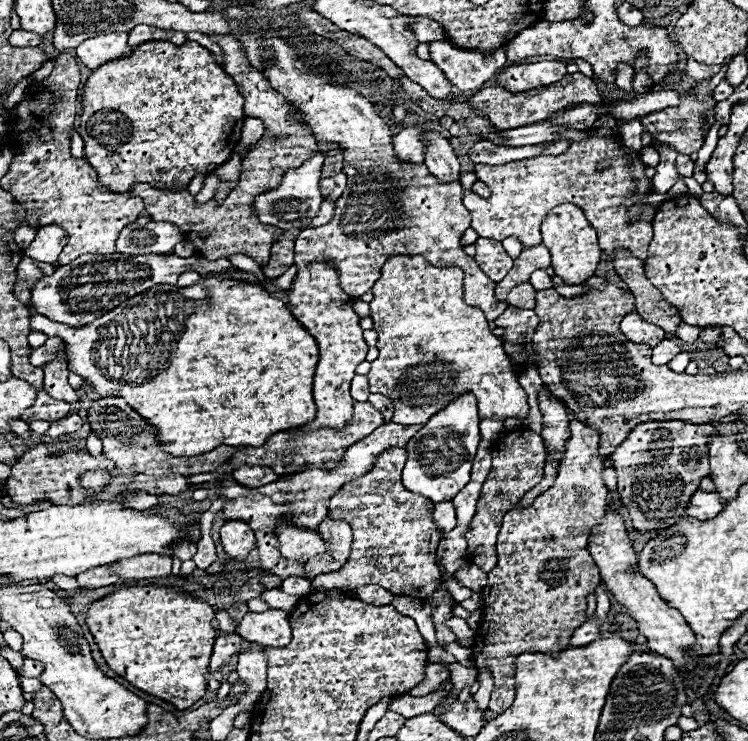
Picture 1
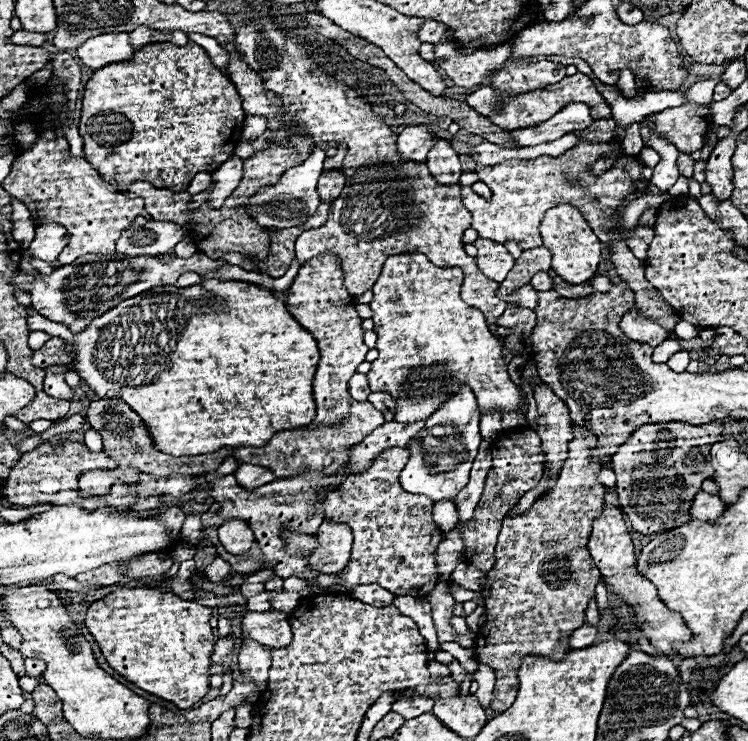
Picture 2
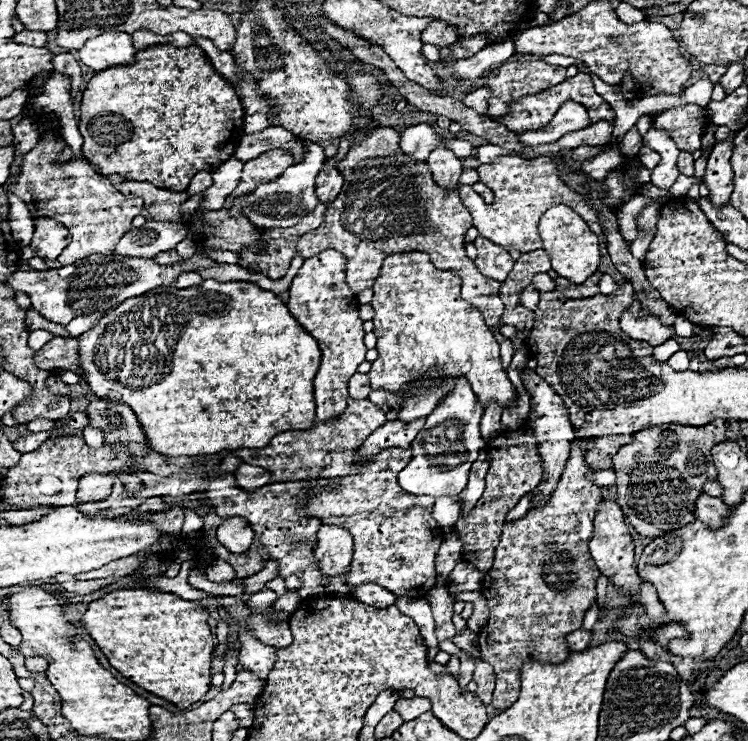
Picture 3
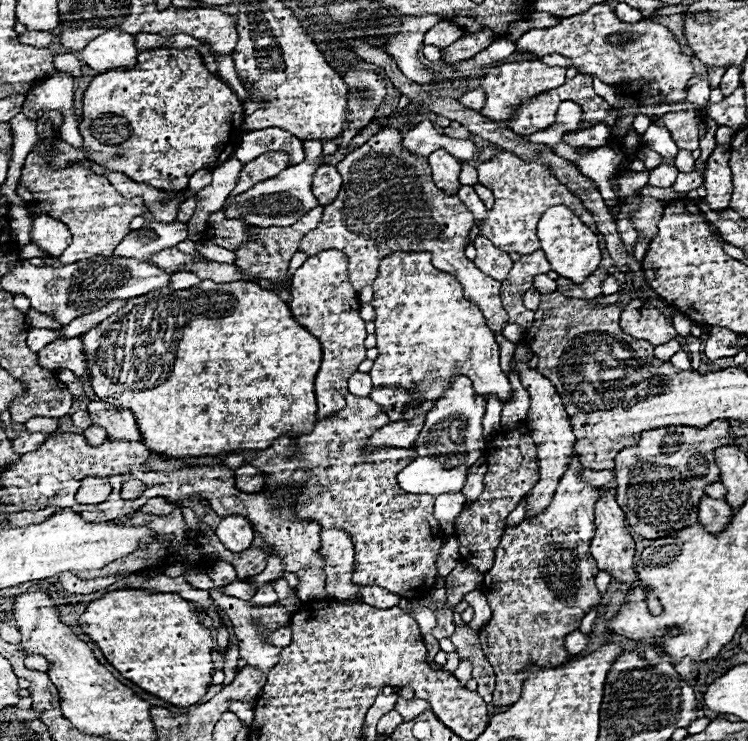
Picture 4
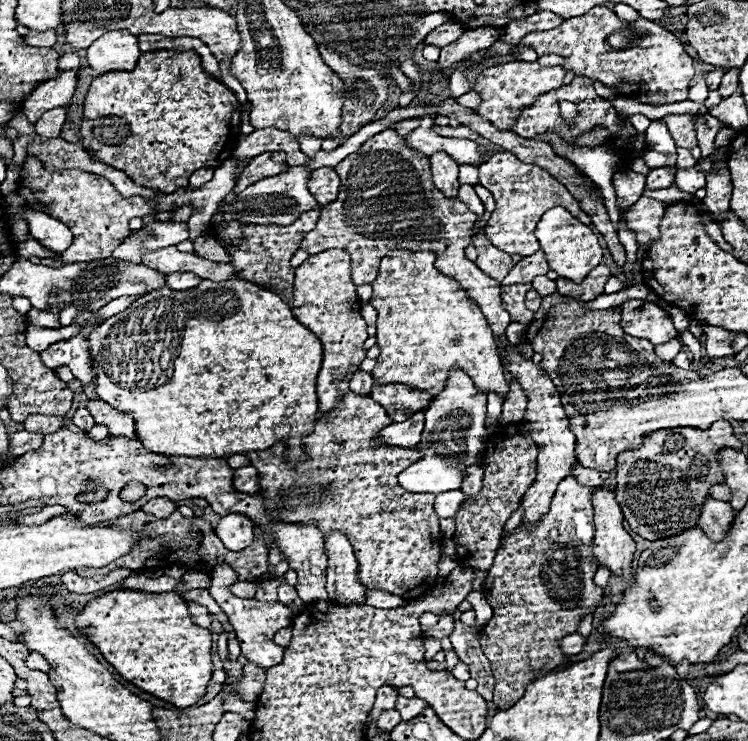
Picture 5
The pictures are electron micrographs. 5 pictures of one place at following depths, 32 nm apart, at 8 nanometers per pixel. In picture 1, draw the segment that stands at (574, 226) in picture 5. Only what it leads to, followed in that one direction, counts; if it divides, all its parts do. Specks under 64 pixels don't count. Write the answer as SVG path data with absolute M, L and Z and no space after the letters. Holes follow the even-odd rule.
M560 204L560 206L552 208L548 212L548 216L544 218L540 230L542 230L544 246L552 254L552 268L554 268L556 276L560 276L566 284L582 284L594 276L602 250L598 246L594 228L588 224L588 220L580 212L580 208L576 208L574 204Z

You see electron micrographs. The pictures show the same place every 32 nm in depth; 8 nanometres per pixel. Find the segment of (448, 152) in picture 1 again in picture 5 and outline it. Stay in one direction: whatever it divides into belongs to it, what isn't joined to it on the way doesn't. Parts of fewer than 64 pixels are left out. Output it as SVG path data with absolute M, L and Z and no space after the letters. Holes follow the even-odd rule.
M436 152L430 156L432 164L432 178L436 188L446 196L446 198L458 198L458 164L448 158L444 152Z

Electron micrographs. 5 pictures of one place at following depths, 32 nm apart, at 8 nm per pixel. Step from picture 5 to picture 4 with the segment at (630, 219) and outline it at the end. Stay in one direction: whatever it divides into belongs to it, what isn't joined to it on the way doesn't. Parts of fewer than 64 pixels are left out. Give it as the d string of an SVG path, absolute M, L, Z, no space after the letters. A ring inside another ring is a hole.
M642 198L638 210L630 214L632 226L634 226L634 230L638 232L640 238L644 238L644 240L650 242L650 240L654 240L658 236L658 222L662 218L664 206L666 204L660 202L660 200Z

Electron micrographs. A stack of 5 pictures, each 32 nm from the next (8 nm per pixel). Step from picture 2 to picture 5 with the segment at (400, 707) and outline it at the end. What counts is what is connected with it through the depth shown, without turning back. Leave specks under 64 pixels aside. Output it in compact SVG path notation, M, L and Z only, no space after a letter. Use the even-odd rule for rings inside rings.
M398 696L398 700L396 700L396 710L400 712L400 716L402 716L402 720L410 720L410 718L414 718L420 710L424 710L424 706L428 706L424 700L420 700L420 698L404 698L404 696Z

